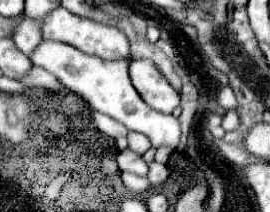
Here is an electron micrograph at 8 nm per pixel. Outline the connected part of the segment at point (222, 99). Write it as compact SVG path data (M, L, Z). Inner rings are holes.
M229 85L219 89L219 93L217 93L217 101L219 101L219 105L221 105L225 111L229 111L229 109L235 109L235 111L237 111L237 107L239 107L239 103L237 103L233 91L229 89Z

